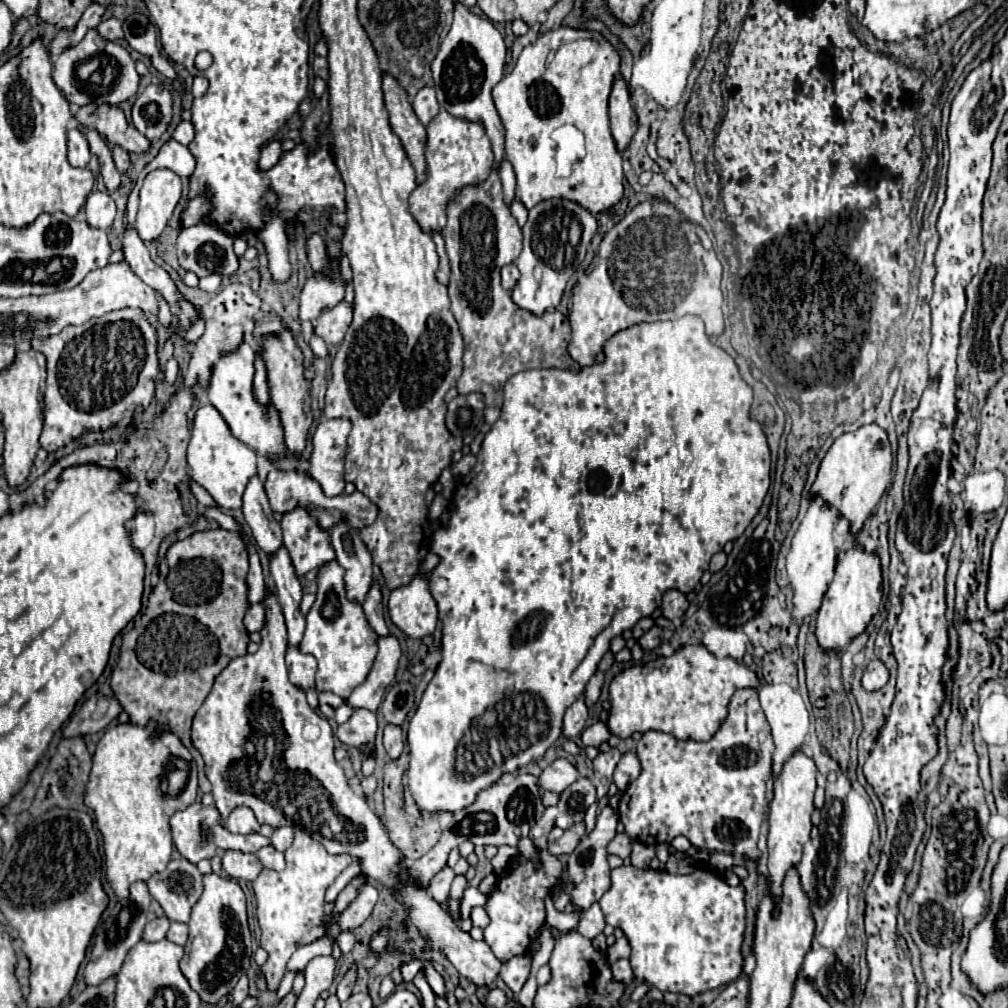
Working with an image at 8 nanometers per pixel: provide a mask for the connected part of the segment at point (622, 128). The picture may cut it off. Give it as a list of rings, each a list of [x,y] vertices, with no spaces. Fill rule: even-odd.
[[[616,76],[610,92],[610,128],[618,150],[622,152],[636,132],[636,110],[630,100],[628,82],[622,76]]]

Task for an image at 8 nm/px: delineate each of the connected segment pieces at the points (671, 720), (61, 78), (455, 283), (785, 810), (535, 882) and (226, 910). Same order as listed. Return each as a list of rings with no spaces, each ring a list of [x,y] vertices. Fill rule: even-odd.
[[[686,646],[668,658],[662,656],[654,662],[632,666],[612,680],[610,684],[612,708],[610,708],[608,728],[612,734],[620,738],[628,738],[634,732],[644,734],[648,730],[658,730],[658,732],[674,734],[680,740],[686,740],[686,738],[700,740],[700,742],[710,740],[720,728],[722,720],[726,718],[728,702],[738,688],[758,688],[758,678],[750,668],[746,668],[742,662],[734,658],[716,658],[704,646]]]
[[[90,30],[80,44],[64,50],[54,62],[54,84],[62,90],[66,100],[76,106],[86,106],[90,102],[118,106],[136,96],[138,82],[140,76],[136,72],[136,62],[128,50],[116,42],[104,40],[98,30]]]
[[[494,168],[486,182],[468,186],[454,198],[448,210],[448,226],[442,236],[452,268],[448,284],[452,314],[466,344],[464,372],[456,388],[458,394],[484,394],[484,418],[488,424],[494,424],[502,408],[502,386],[510,376],[530,368],[580,370],[580,364],[566,354],[570,324],[566,316],[556,310],[544,316],[526,314],[500,284],[500,270],[514,264],[522,250],[522,230],[504,204],[500,176]]]
[[[796,750],[782,766],[774,780],[774,798],[768,810],[768,874],[772,880],[772,896],[778,900],[782,894],[782,880],[788,868],[796,866],[802,856],[804,842],[810,840],[810,816],[814,812],[814,792],[816,792],[816,764],[802,750]]]
[[[528,836],[518,842],[516,864],[510,868],[510,872],[498,878],[498,884],[488,896],[484,906],[490,916],[490,924],[484,928],[484,942],[492,948],[494,956],[500,962],[526,954],[530,950],[546,920],[544,902],[560,884],[562,872],[564,872],[564,864],[546,848],[538,850]]]
[[[218,874],[204,876],[204,894],[192,908],[190,934],[184,946],[186,954],[180,960],[180,970],[188,978],[192,990],[206,1004],[218,1004],[224,1000],[250,968],[252,936],[246,920],[246,898],[242,888],[230,878]]]

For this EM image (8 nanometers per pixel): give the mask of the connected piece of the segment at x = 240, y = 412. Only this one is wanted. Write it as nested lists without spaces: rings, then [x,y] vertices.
[[[244,342],[234,354],[222,356],[212,368],[210,386],[208,386],[208,398],[210,398],[210,404],[228,422],[232,434],[238,440],[248,444],[256,454],[266,456],[266,458],[270,458],[276,464],[280,456],[286,456],[284,434],[282,434],[280,418],[278,418],[278,412],[274,410],[274,406],[264,408],[264,406],[258,406],[258,402],[254,402],[254,394],[252,394],[254,356],[256,356],[256,352],[254,352],[254,348],[248,342]]]

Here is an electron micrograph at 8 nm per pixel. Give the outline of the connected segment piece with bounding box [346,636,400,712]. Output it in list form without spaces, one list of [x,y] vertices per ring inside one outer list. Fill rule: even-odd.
[[[394,636],[388,638],[378,638],[378,656],[376,662],[362,686],[358,686],[350,696],[348,696],[348,706],[358,710],[366,708],[370,712],[376,712],[384,700],[386,688],[394,682],[398,660],[400,660],[400,646]]]

